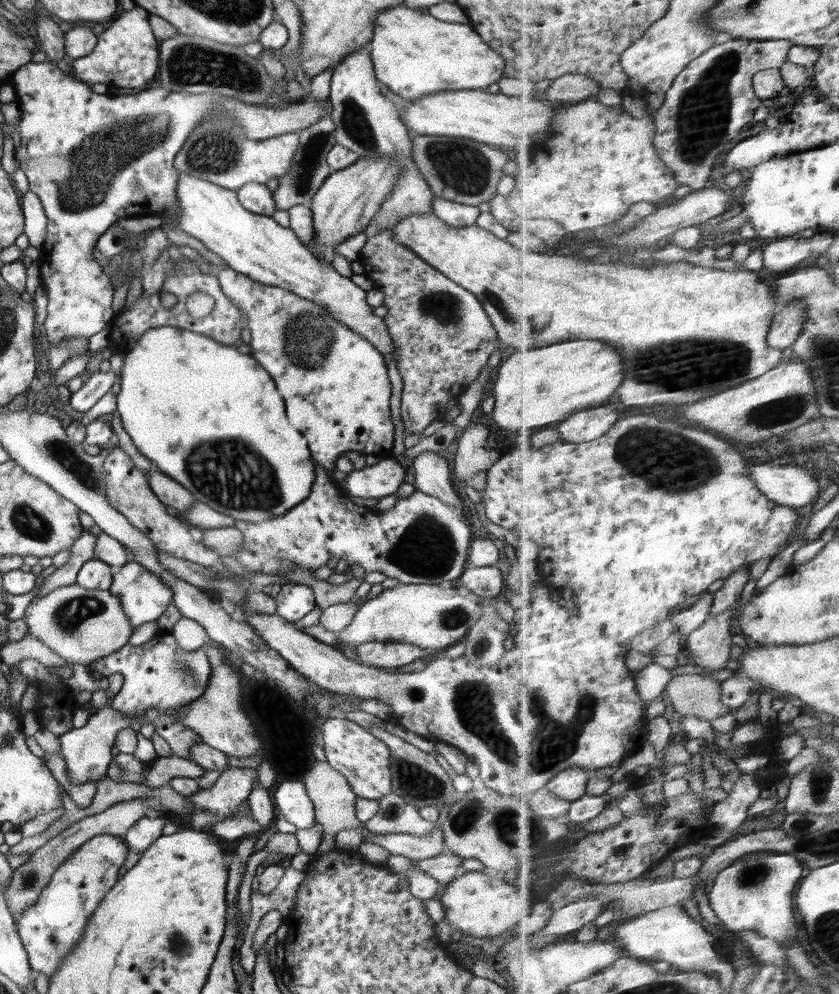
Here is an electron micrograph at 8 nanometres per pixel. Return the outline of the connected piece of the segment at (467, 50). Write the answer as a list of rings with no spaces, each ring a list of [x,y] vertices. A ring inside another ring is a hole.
[[[404,5],[393,7],[378,12],[373,37],[368,43],[376,78],[388,86],[390,92],[408,101],[442,91],[494,90],[497,80],[505,76],[504,59],[470,25],[443,22],[423,14],[423,10],[412,10]]]

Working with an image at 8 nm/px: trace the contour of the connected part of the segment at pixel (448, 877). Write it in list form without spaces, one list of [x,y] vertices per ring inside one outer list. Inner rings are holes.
[[[446,851],[434,858],[426,858],[420,862],[414,861],[414,867],[434,878],[443,887],[452,882],[454,878],[464,874],[462,869],[464,859]]]

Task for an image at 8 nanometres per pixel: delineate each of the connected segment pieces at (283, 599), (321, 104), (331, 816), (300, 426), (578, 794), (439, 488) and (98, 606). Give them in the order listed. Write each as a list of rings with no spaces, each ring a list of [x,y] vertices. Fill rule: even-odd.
[[[296,583],[281,585],[280,592],[274,599],[277,606],[275,614],[295,624],[316,605],[313,590],[309,586]]]
[[[48,60],[24,64],[12,73],[9,82],[16,91],[22,114],[18,124],[4,126],[1,130],[4,135],[17,138],[18,168],[25,172],[29,189],[38,195],[48,219],[48,238],[40,247],[38,262],[41,283],[48,297],[44,332],[50,344],[60,344],[63,340],[76,336],[89,339],[115,318],[112,311],[114,284],[108,275],[104,274],[100,264],[96,263],[92,250],[96,248],[99,235],[104,234],[111,224],[129,216],[156,215],[162,218],[162,224],[175,226],[179,213],[176,192],[179,171],[173,166],[173,161],[198,123],[210,118],[214,113],[220,113],[236,121],[247,137],[252,140],[264,140],[290,131],[298,133],[310,125],[315,125],[333,109],[329,99],[306,99],[274,107],[266,104],[246,104],[234,98],[217,95],[180,94],[162,87],[118,96],[111,92],[97,94],[89,84],[65,73]],[[60,156],[64,158],[66,174],[56,174],[58,170],[62,170],[58,168]]]
[[[316,761],[310,771],[305,774],[303,780],[306,794],[310,797],[315,808],[315,820],[323,826],[323,839],[316,856],[331,853],[336,848],[336,834],[348,829],[365,828],[365,823],[356,816],[356,799],[358,796],[352,792],[350,784],[335,768],[328,762]]]
[[[215,266],[222,292],[248,320],[252,342],[250,355],[272,378],[276,390],[284,400],[288,423],[306,438],[307,446],[316,465],[336,469],[335,462],[347,450],[379,458],[391,455],[394,446],[394,426],[390,418],[391,383],[388,362],[382,353],[360,333],[354,332],[322,305],[296,293],[262,284],[240,274],[230,267]]]
[[[575,766],[555,776],[546,787],[560,798],[575,801],[587,795],[589,782],[594,776],[590,769]]]
[[[434,451],[421,452],[414,458],[414,486],[426,494],[438,498],[448,506],[462,511],[462,502],[452,487],[450,470],[444,457]]]
[[[79,584],[52,589],[46,596],[34,599],[24,611],[28,632],[67,662],[84,666],[124,647],[133,626],[120,600],[109,590],[82,588]]]

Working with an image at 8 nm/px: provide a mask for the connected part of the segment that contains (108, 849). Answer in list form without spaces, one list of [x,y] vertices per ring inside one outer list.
[[[99,835],[90,838],[54,872],[36,904],[22,912],[16,930],[34,974],[42,973],[49,978],[56,975],[58,967],[82,938],[96,907],[116,885],[118,871],[124,865],[129,851],[120,837]]]

